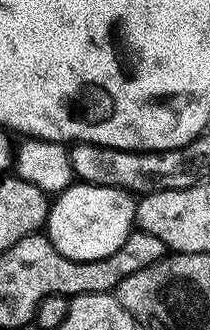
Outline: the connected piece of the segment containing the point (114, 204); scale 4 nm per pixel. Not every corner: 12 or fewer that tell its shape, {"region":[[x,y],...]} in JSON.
{"region":[[115,186],[63,190],[44,230],[72,260],[116,252],[135,199]]}

